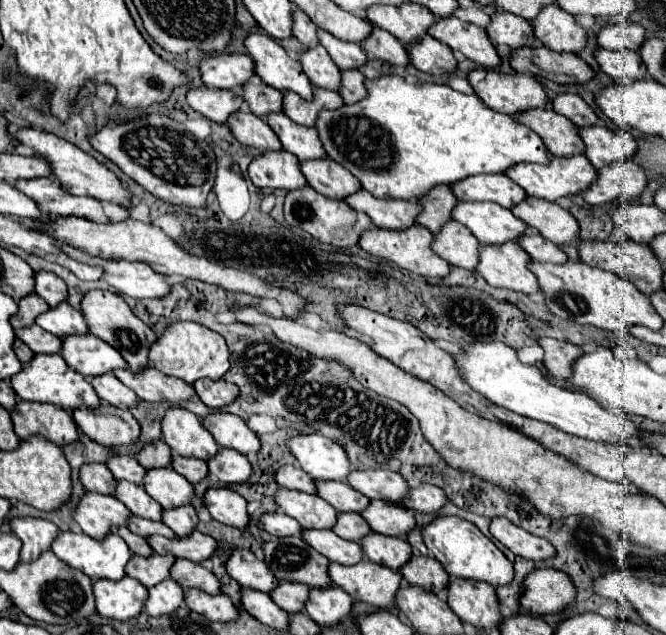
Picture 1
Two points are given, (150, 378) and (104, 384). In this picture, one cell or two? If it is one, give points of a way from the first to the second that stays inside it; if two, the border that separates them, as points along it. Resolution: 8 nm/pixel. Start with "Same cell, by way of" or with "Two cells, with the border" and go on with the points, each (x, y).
Two cells, with the border (113, 372), (115, 377), (123, 385), (132, 389), (140, 400)

